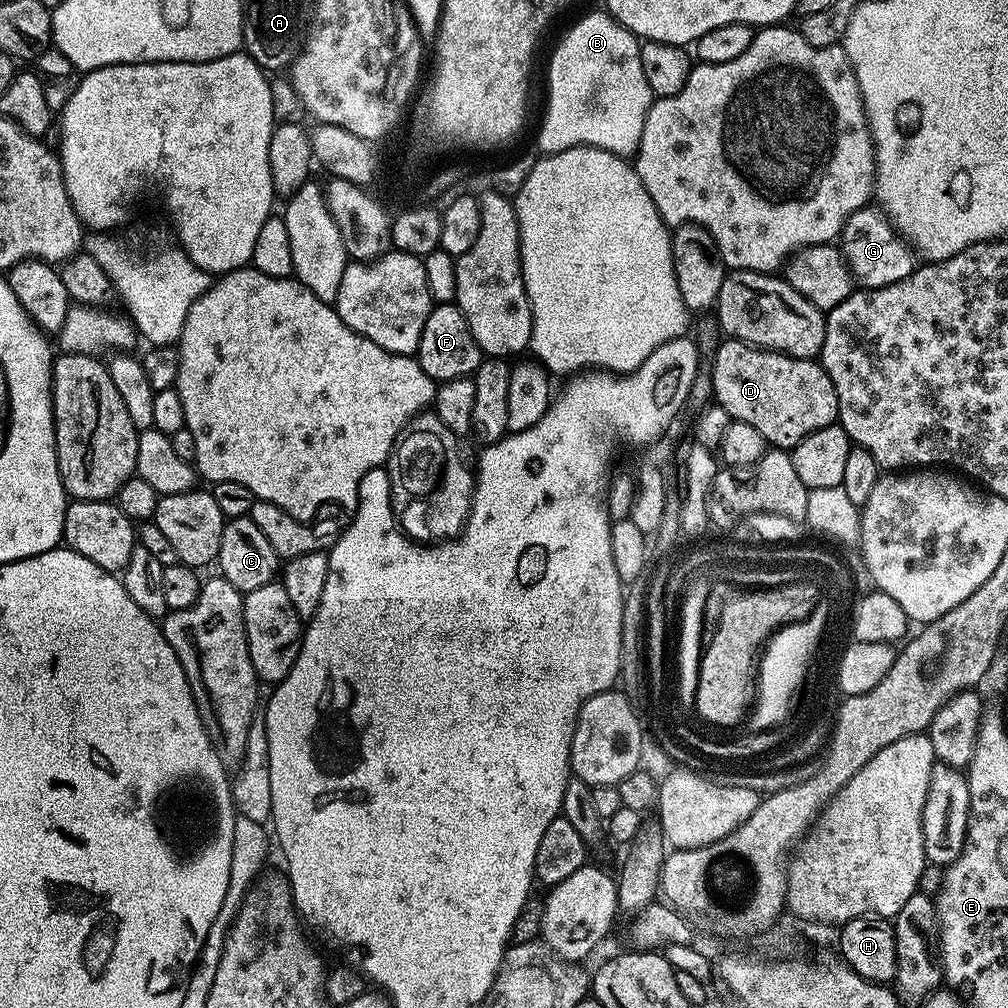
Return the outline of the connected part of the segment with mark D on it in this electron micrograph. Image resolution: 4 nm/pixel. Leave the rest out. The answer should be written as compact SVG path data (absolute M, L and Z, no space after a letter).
M728 338L723 341L725 344L716 352L716 357L712 360L710 371L712 373L712 394L715 403L720 404L726 410L728 417L734 420L747 422L749 426L754 426L762 434L762 438L766 438L766 442L776 450L791 450L796 447L798 442L802 442L802 438L806 438L810 434L814 434L814 430L822 430L826 426L837 423L840 419L840 411L838 410L838 394L834 390L834 382L830 382L830 374L826 374L826 370L815 359L799 360L793 356L785 356L782 352L769 352L767 348L754 348L750 344L743 344L741 340Z

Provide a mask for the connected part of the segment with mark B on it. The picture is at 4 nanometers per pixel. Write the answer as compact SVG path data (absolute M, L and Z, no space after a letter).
M607 11L588 12L564 37L560 45L552 52L552 61L548 64L548 109L544 112L544 121L540 124L540 152L551 154L553 152L565 152L571 148L601 148L612 152L615 156L631 157L638 145L642 126L646 126L646 114L653 102L653 94L650 90L650 82L646 82L646 74L642 74L642 54L640 53L641 41L628 28L622 27L615 18L609 16Z

